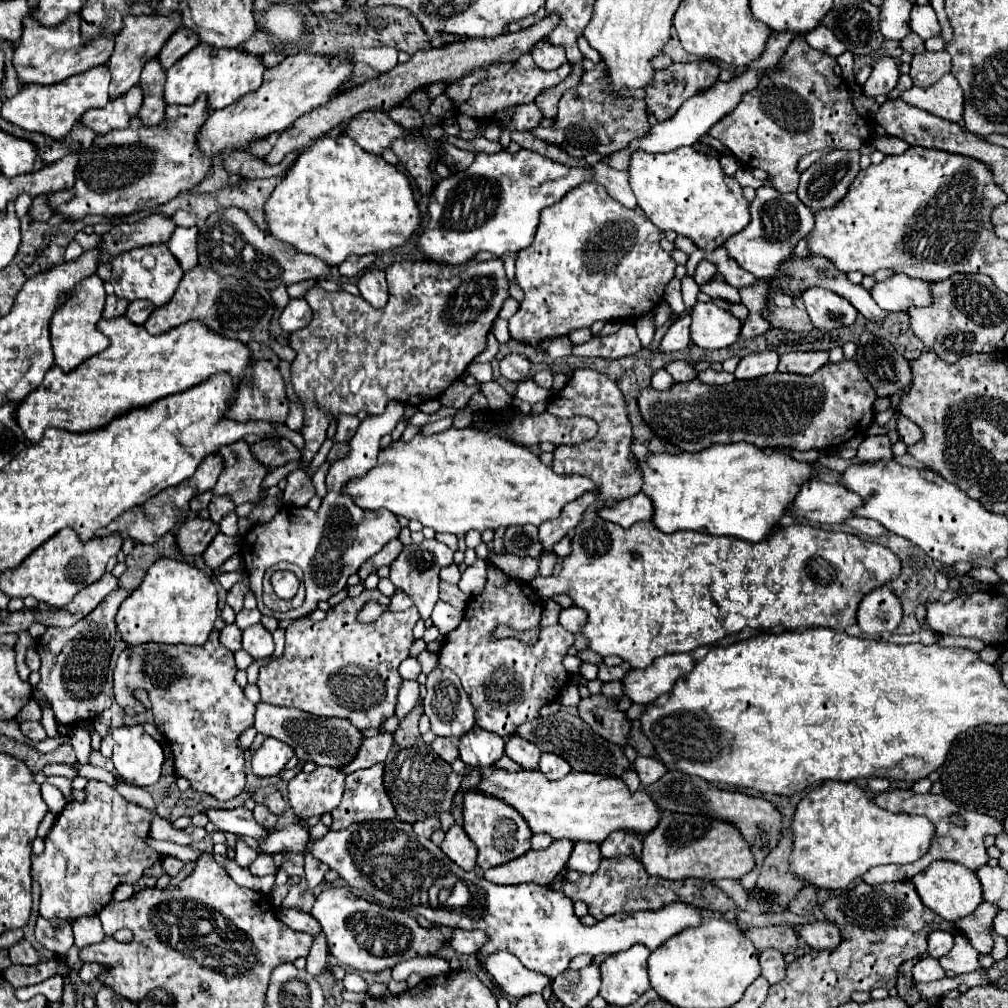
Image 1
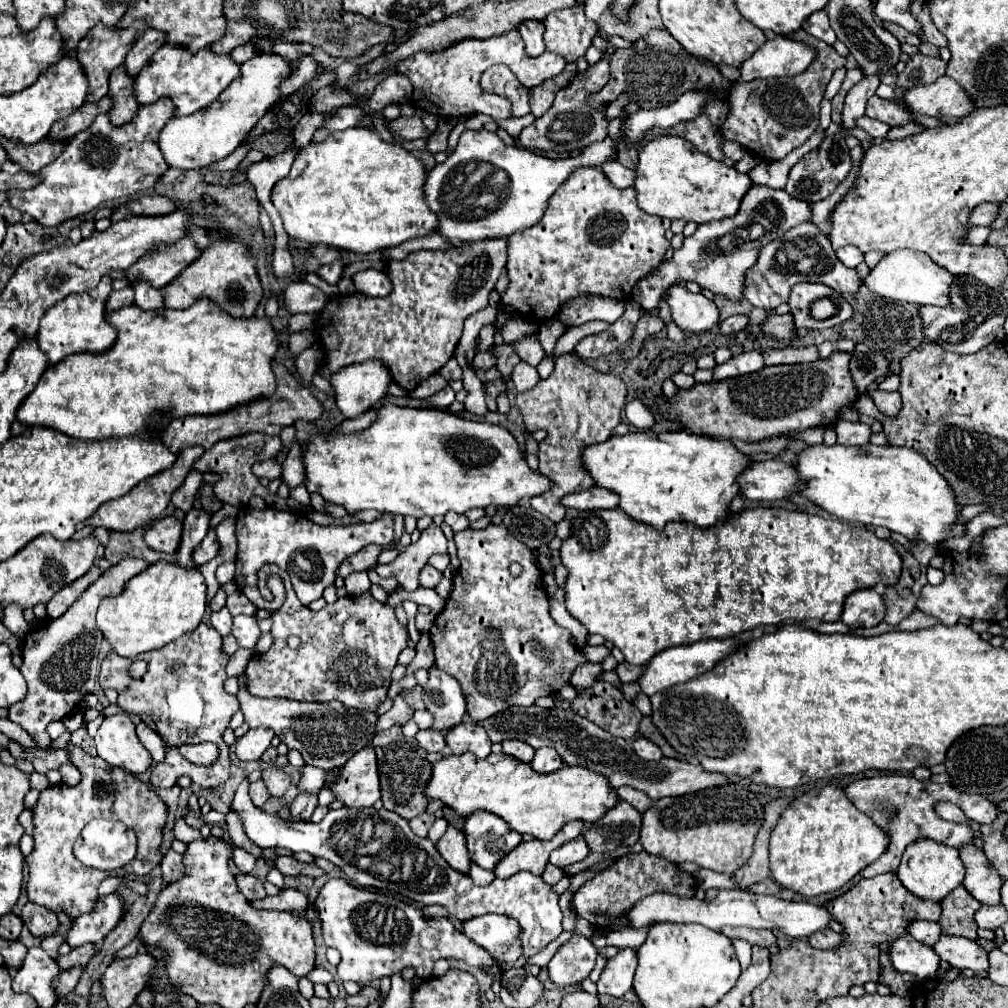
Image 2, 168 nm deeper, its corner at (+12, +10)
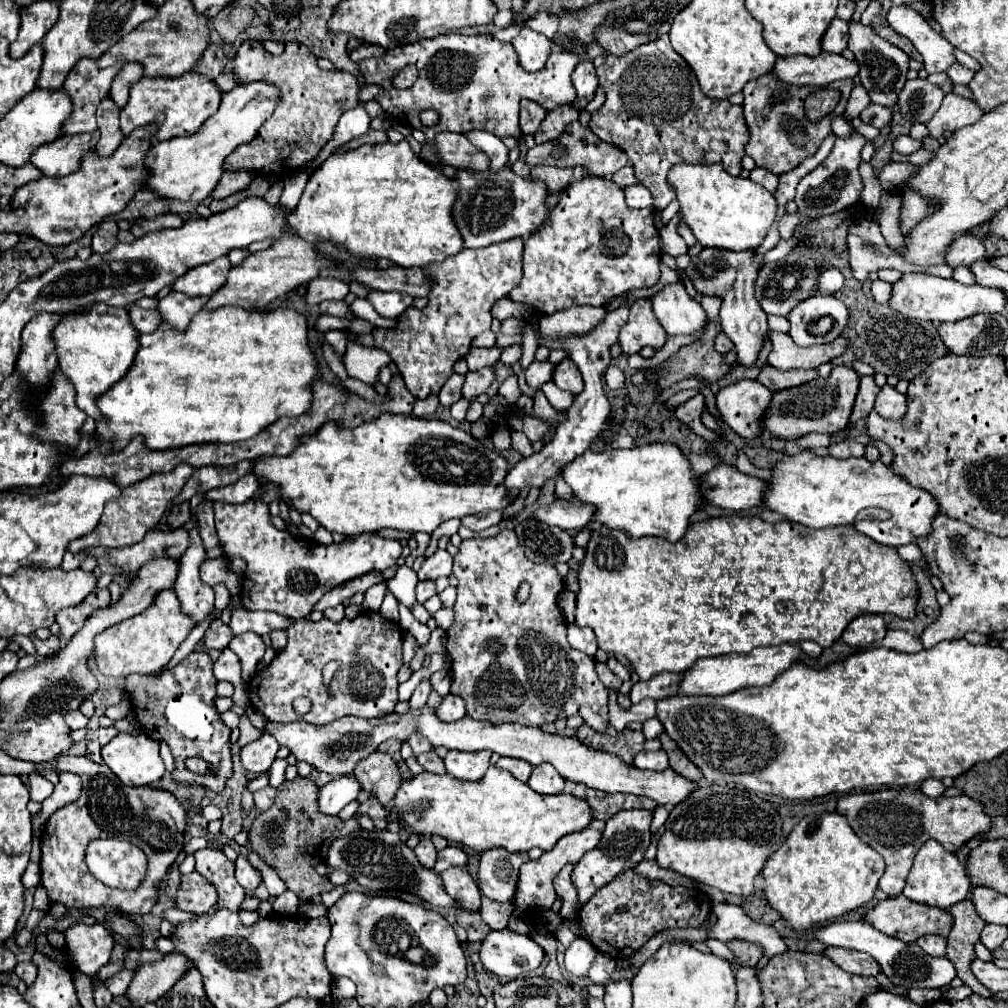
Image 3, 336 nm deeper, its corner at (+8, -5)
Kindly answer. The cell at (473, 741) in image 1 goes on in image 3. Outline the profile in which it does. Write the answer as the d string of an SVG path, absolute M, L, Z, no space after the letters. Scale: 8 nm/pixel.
M452 749L444 757L444 763L446 763L446 771L452 777L462 781L478 781L488 771L490 757L492 757L492 751L486 751L486 749L474 751L474 753Z

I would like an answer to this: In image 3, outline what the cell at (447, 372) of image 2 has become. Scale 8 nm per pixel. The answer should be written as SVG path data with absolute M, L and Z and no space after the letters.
M454 373L442 387L442 391L438 393L438 399L442 405L452 405L456 403L458 399L462 399L462 385L464 385L464 375L458 375Z

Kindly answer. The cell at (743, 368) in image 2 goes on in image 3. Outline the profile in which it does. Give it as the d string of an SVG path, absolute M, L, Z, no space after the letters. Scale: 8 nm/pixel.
M740 379L728 387L722 387L716 395L716 407L720 417L744 439L752 439L762 433L762 411L770 403L770 389L752 379Z

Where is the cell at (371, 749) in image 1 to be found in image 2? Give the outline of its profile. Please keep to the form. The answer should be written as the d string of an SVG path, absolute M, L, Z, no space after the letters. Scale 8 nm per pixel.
M398 694L396 698L394 698L394 706L386 712L386 714L382 714L380 718L378 718L378 728L376 730L386 730L386 728L390 728L390 726L394 726L394 724L406 724L410 718L414 716L414 708L410 708L410 706L406 706L406 700L402 698L402 694Z

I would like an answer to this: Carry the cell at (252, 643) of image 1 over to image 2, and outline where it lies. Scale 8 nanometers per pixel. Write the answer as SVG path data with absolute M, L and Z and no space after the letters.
M236 616L234 617L234 626L232 626L232 634L238 640L240 648L254 648L260 636L260 628L254 616Z

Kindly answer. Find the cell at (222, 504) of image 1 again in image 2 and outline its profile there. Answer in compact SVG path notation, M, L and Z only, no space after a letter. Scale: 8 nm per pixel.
M190 510L184 518L184 530L182 530L182 540L178 546L178 564L182 568L198 568L192 562L192 552L194 548L204 540L206 532L208 532L208 522L210 522L210 514L204 510Z

